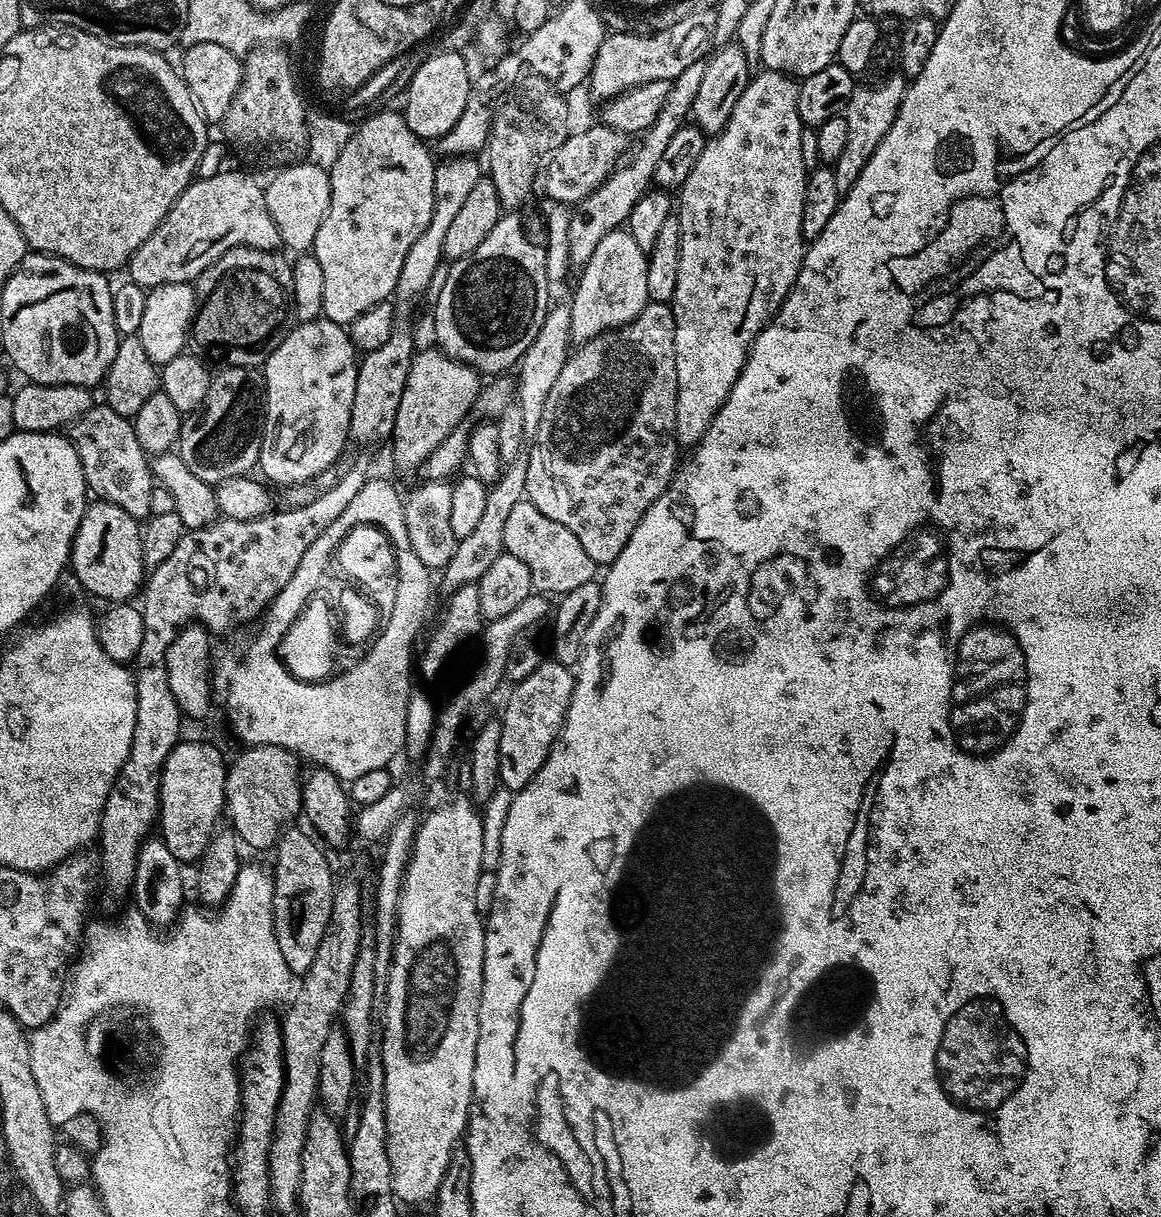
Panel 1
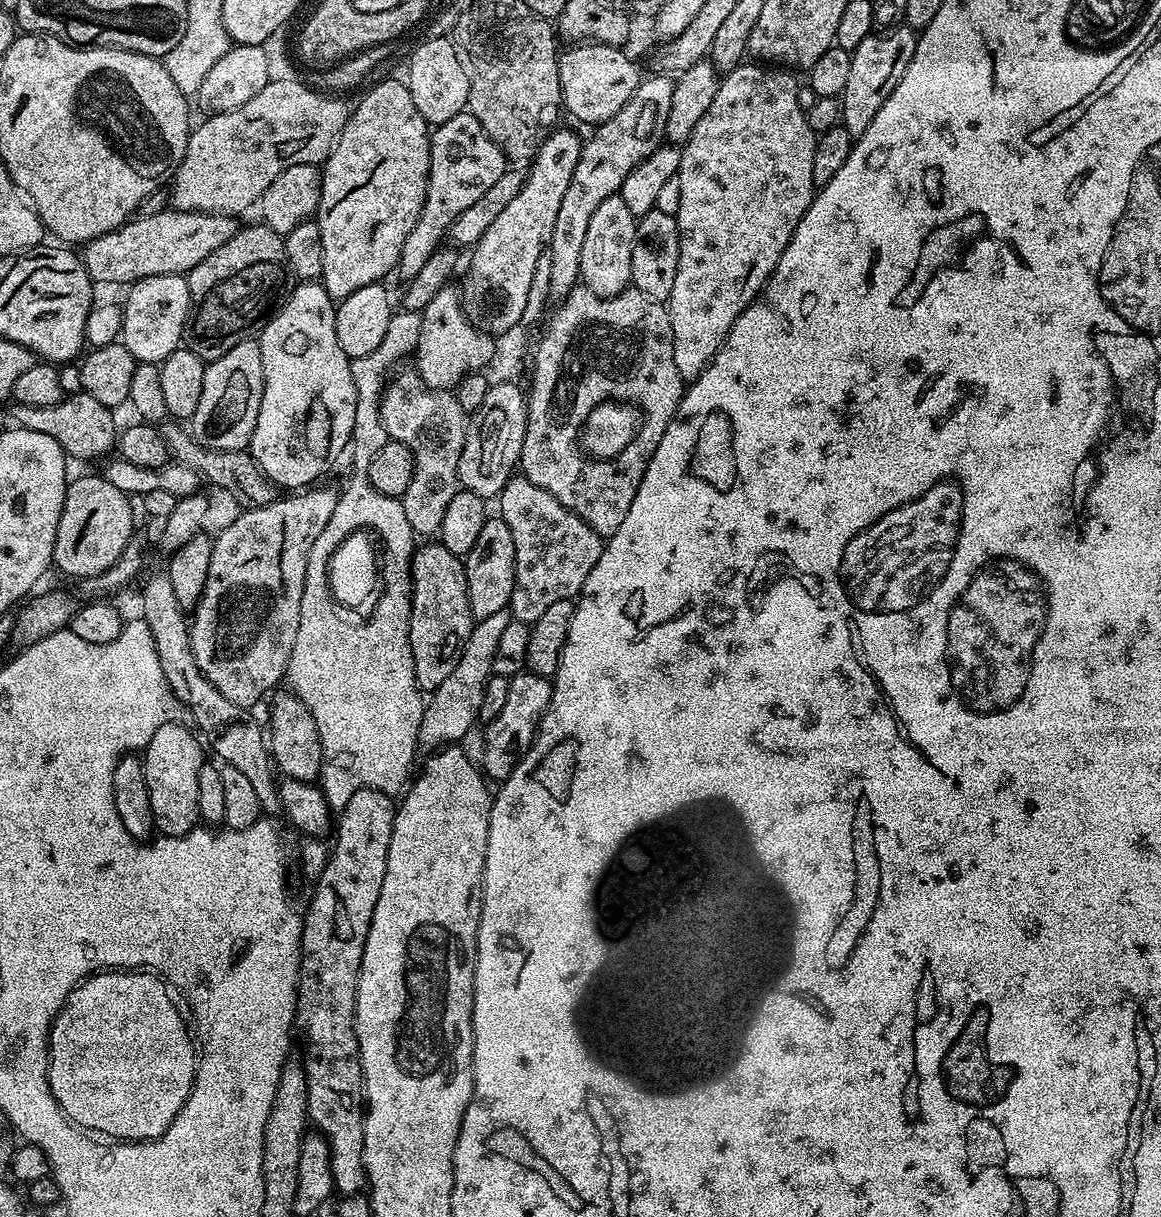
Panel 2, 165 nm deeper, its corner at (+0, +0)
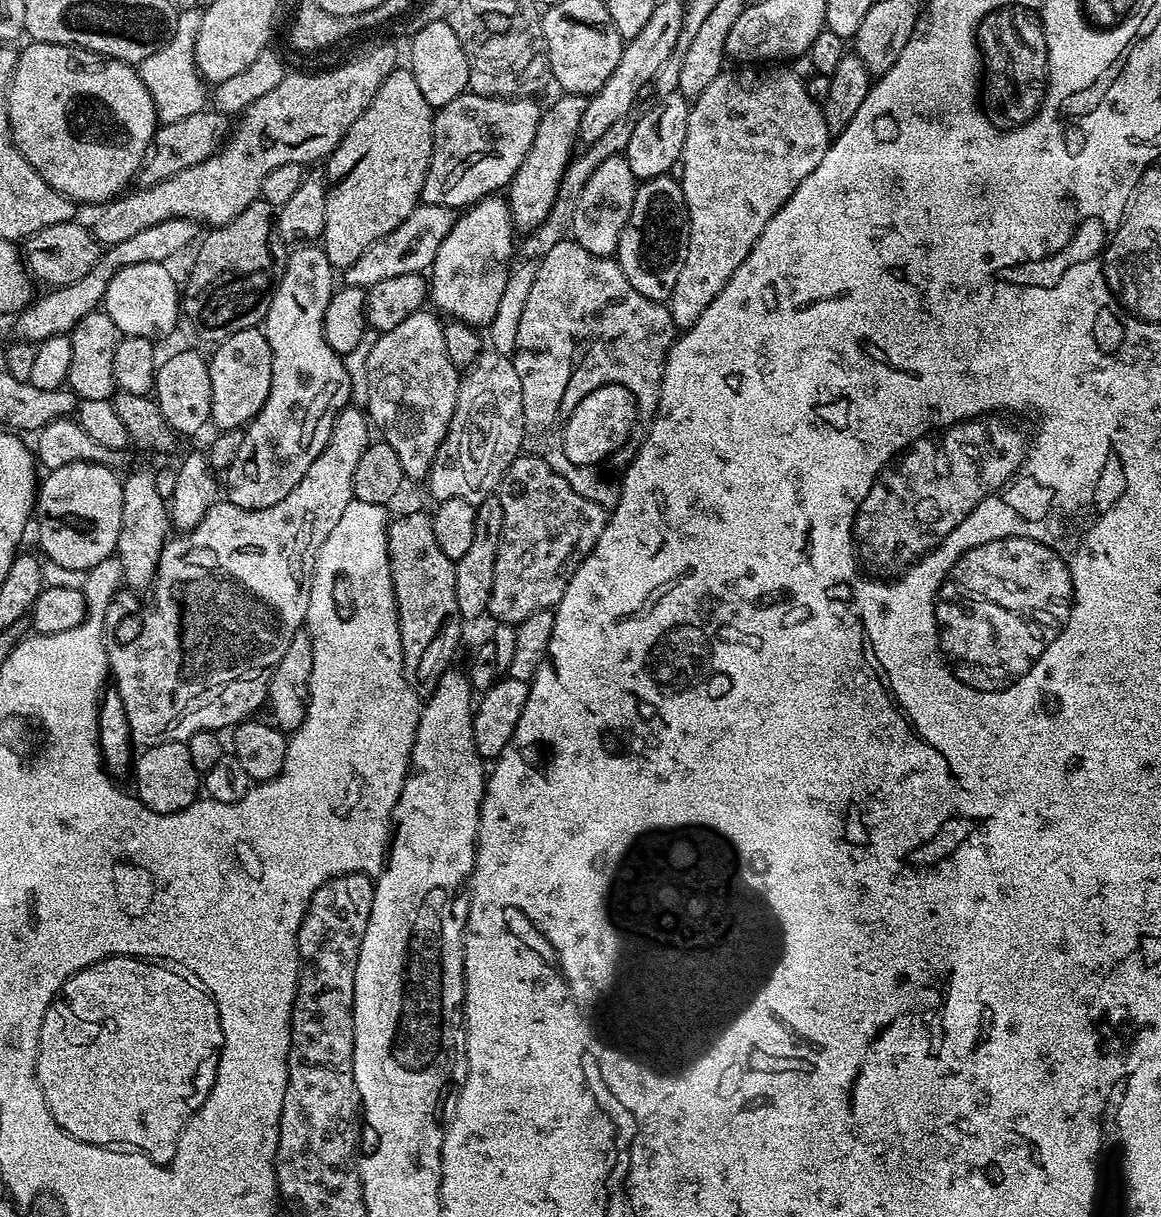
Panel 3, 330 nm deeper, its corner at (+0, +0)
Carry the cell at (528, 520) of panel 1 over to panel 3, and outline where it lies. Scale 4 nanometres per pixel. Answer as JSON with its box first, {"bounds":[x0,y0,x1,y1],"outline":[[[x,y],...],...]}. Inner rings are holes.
{"bounds":[487,454,609,626],"outline":[[[521,454],[514,462],[510,462],[506,474],[500,479],[498,495],[502,502],[502,538],[498,542],[498,558],[494,562],[494,590],[490,590],[487,615],[493,616],[493,621],[517,626],[530,614],[555,609],[556,605],[560,603],[562,594],[566,590],[570,578],[575,574],[577,566],[592,552],[592,547],[598,542],[602,530],[607,526],[609,513],[600,504],[590,502],[588,498],[582,498],[582,494],[578,494],[578,490],[574,490],[574,486],[570,486],[570,482],[566,482],[566,478],[562,478],[557,472],[550,470],[550,466],[546,466],[546,462],[542,462],[542,458],[527,454]]]}

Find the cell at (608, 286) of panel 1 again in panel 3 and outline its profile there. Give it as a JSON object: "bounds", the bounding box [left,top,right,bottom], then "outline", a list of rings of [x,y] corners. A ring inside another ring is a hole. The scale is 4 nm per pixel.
{"bounds":[571,155,637,257],"outline":[[[623,155],[608,156],[592,173],[588,176],[588,181],[581,183],[576,197],[576,209],[574,210],[574,220],[571,229],[571,239],[580,244],[590,254],[595,256],[615,257],[616,247],[622,238],[622,230],[626,226],[626,218],[630,218],[630,206],[634,206],[634,194],[636,193],[637,178],[630,170],[627,160]]]}

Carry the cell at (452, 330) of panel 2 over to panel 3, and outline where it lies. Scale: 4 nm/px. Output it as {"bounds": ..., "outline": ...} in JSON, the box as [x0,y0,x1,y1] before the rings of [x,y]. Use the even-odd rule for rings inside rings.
{"bounds":[430,194,514,326],"outline":[[[500,194],[485,196],[457,215],[450,234],[442,238],[442,246],[438,246],[436,260],[430,269],[430,300],[436,303],[437,313],[448,315],[465,326],[491,325],[510,275],[507,260],[512,250],[514,254],[512,232],[514,225],[508,201]]]}

